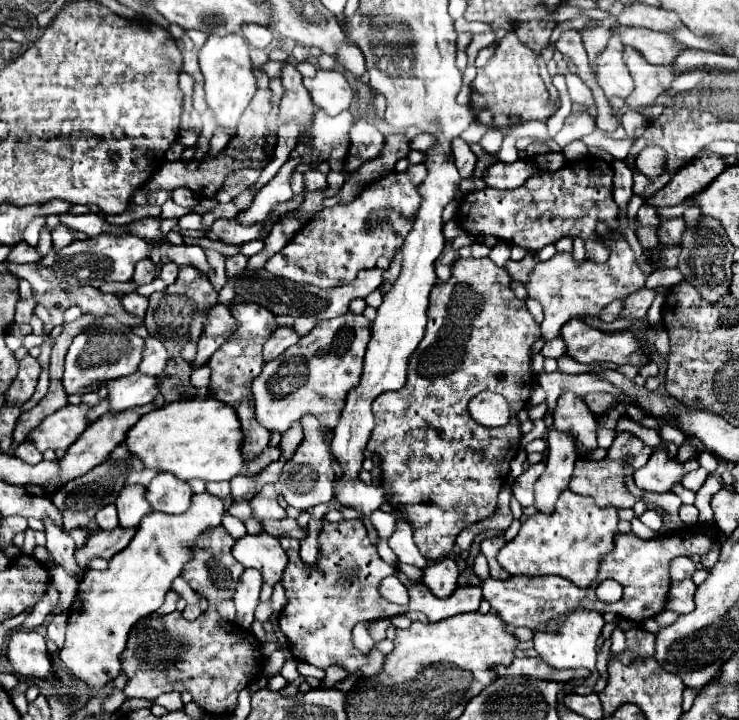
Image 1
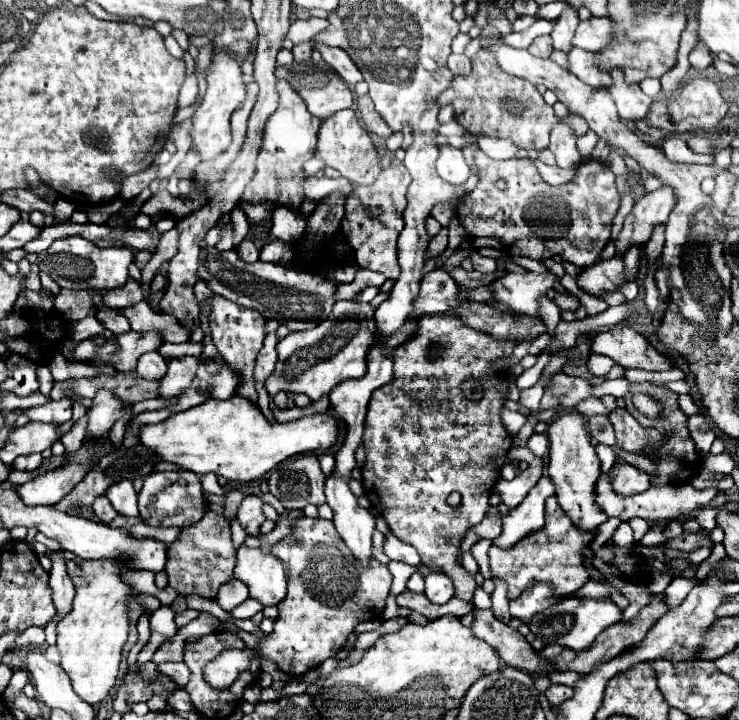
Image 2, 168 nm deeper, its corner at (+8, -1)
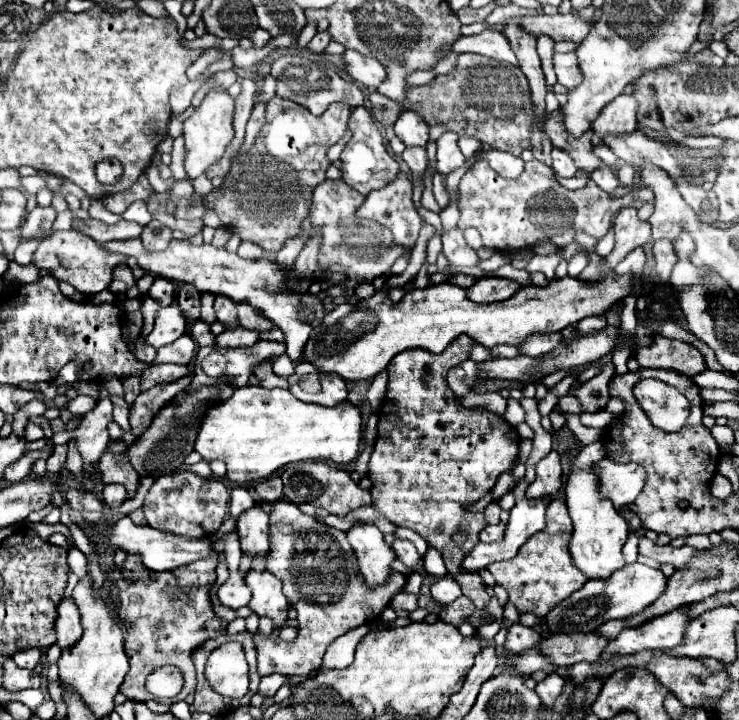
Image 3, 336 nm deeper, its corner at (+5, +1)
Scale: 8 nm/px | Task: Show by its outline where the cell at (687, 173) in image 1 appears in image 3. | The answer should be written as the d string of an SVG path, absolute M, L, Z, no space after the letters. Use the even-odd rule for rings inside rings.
M621 208L621 212L615 216L615 246L611 254L603 260L603 264L613 270L633 248L643 246L651 238L651 226L649 222L641 222L637 218L635 208Z

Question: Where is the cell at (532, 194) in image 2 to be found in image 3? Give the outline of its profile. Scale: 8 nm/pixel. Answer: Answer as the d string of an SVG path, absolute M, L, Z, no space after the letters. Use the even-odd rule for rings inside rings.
M479 160L463 178L459 184L459 194L461 194L461 202L459 202L459 210L461 210L461 228L473 226L479 230L481 234L481 242L487 248L495 248L501 252L517 252L529 246L535 246L537 242L553 242L557 248L565 248L567 244L573 242L573 236L577 230L583 230L595 238L603 238L607 234L607 230L611 228L611 220L615 218L615 214L621 208L633 206L639 208L646 203L654 202L654 194L651 190L645 188L639 191L627 194L622 198L609 198L609 194L605 190L601 190L593 180L587 182L585 188L571 192L567 188L563 188L555 176L553 176L553 168L547 164L541 164L537 160L525 164L527 170L523 170L523 174L515 180L507 180L501 178L485 160Z

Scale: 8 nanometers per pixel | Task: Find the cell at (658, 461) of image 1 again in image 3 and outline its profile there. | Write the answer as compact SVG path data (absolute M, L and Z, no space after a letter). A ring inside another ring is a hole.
M609 458L599 460L595 466L595 476L599 476L599 484L603 484L603 496L615 504L615 508L623 508L633 504L633 500L641 494L645 484L645 470L639 464L619 464Z

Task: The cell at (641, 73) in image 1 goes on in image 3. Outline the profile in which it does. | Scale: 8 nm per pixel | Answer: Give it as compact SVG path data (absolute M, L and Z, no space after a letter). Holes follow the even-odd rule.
M631 94L617 96L611 104L603 108L603 112L593 122L593 134L603 140L603 136L625 136L627 132L635 132L635 108L637 104Z

